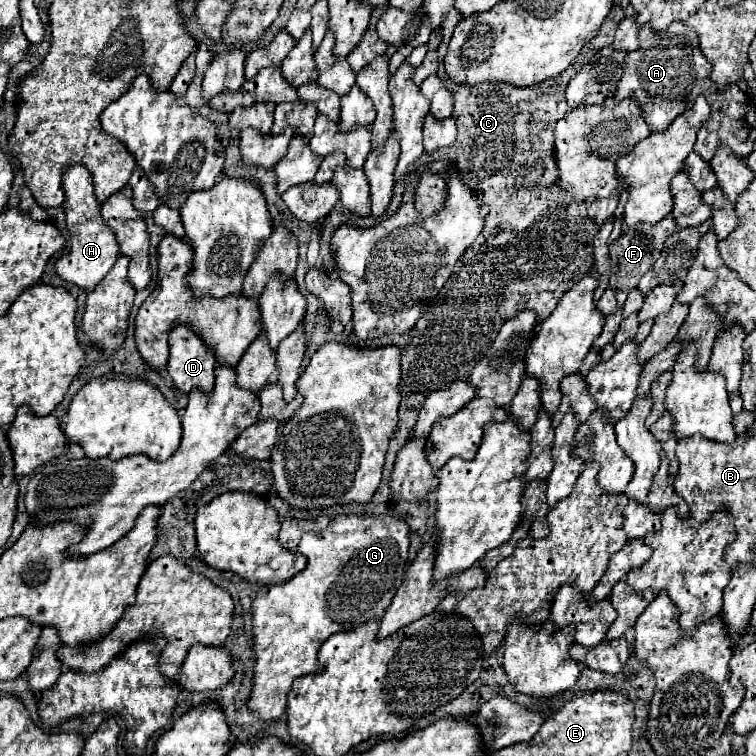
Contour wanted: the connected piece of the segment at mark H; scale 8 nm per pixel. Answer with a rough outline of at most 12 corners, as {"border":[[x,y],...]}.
{"border":[[70,166],[62,182],[70,234],[56,260],[62,280],[92,290],[120,256],[100,216],[92,174]]}

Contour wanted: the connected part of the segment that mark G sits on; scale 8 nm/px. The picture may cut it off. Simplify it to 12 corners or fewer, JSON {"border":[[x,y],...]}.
{"border":[[340,514],[252,602],[254,690],[276,720],[320,644],[380,618],[404,578],[402,518]]}

